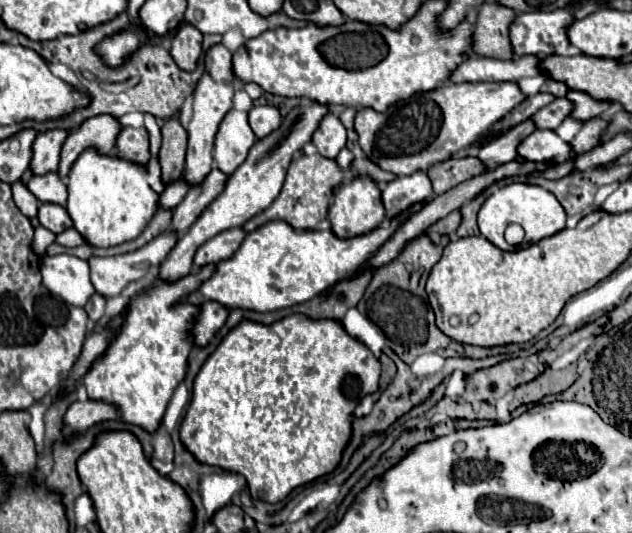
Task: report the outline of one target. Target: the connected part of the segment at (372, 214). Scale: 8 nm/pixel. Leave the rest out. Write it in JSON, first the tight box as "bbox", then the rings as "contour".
{"bbox":[327,175,385,239],"contour":[[[359,175],[349,185],[339,185],[335,189],[333,205],[329,207],[329,215],[327,217],[329,217],[331,225],[333,225],[333,233],[337,237],[341,237],[341,239],[363,235],[363,233],[379,227],[385,221],[385,211],[383,211],[381,191],[379,191],[377,183],[367,175]]]}

